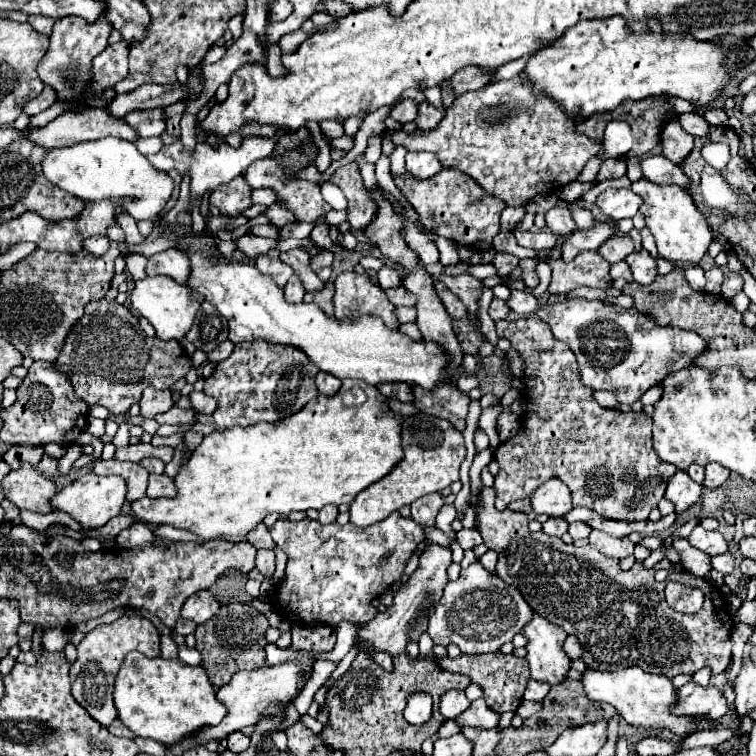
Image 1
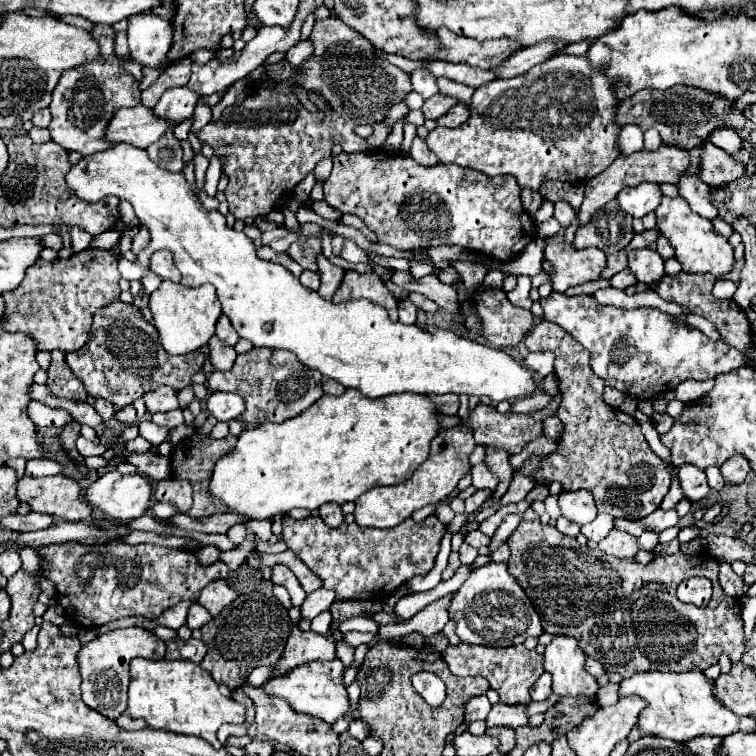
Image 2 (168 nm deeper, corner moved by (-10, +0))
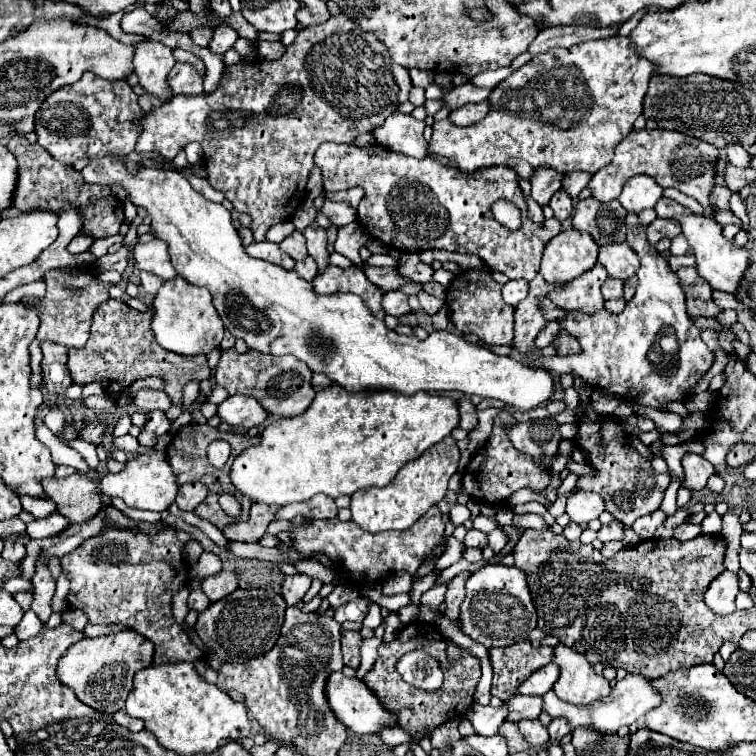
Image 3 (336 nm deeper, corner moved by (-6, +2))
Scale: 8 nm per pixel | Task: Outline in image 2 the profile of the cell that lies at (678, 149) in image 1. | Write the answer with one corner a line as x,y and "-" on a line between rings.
704,141
700,145
700,165
698,165
698,177
708,183
722,187
738,177
744,175
744,167
734,161
726,151
712,145
710,141

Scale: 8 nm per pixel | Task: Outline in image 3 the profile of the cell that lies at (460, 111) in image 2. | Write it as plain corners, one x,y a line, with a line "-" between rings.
488,101
470,103
470,105
464,105
464,107
458,107
456,111
452,111
448,119
452,119
452,123
456,123
456,125
474,125
480,119
484,119
488,115
488,111
490,111

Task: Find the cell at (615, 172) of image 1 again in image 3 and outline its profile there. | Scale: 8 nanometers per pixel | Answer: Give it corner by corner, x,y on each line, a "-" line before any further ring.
640,129
640,131
632,131
616,147
614,159
608,167
594,173
590,181
590,191
592,191
592,197
598,201
612,201
612,199
618,199
624,183
630,177
646,173
654,177
660,187
680,189
682,193
694,197
698,203
708,207
708,197
710,197
710,191
714,189
718,159
720,159
720,151
702,139
696,139
678,131
666,131
666,129
654,129
654,131

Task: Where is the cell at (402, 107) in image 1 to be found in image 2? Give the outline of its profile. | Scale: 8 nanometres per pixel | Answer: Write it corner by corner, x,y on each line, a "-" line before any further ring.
438,93
438,95
434,95
434,97
430,97
430,99
424,101
424,105
422,105
424,119
438,119
440,115
444,115
444,113
446,113
450,107
454,107
454,105
456,105
454,99

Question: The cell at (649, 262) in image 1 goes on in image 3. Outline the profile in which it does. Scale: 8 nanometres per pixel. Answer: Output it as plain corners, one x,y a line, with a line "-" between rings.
612,243
600,247
598,263
606,267
612,279
622,279
622,281
630,279
636,273
636,267
640,267
638,255
626,243

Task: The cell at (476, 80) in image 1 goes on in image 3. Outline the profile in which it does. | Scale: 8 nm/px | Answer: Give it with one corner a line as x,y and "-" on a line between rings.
558,25
558,27
546,27
546,31
540,31
538,37
532,41
528,51
532,55
546,53
554,47
572,47
576,43
588,41
588,39
608,39
618,33
620,25
614,27
580,27
580,25

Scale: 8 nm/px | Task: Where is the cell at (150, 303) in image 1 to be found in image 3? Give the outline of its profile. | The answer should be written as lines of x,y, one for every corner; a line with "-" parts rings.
176,275
174,279
166,281
156,299
154,299
154,319
152,329
156,335
156,341
178,355
206,355
208,351
216,349
224,335
224,325
220,323
220,317
216,315
216,309
212,307
210,291
204,287
188,285
186,279

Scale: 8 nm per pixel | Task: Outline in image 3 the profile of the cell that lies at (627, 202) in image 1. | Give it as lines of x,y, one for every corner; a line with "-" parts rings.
634,175
626,181
618,201
626,211
640,213
642,209
654,207
656,201
662,197
662,187
648,175

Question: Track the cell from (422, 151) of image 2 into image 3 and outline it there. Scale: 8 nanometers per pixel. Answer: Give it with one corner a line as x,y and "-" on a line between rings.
396,111
384,121
384,125
374,131
374,139
392,151
424,159
428,149
428,143
424,139
424,127
424,121
416,121
412,115

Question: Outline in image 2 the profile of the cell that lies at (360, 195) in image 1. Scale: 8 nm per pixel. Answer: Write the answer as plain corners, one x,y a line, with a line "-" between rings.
342,153
334,157
334,169
324,181
324,201
342,213
358,215
370,231
376,233
378,243
392,245
394,249
426,249
438,245
460,245
464,249
488,249
480,253
496,261
510,261
524,251
522,227
522,199
520,187
512,177
486,177
484,173
464,169
458,165
422,167
410,157
376,153

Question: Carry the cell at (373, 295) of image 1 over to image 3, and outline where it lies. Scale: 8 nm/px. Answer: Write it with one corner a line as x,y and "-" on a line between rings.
328,267
326,271
320,271
312,279
312,287
318,293
332,295
332,293
354,293
364,299
372,315
378,319
384,319
384,309
382,309
382,291
368,281
368,277
362,273
360,267

